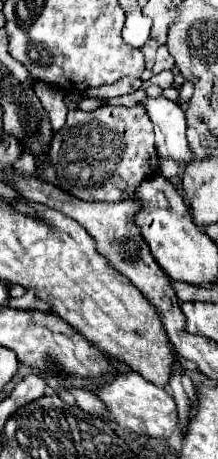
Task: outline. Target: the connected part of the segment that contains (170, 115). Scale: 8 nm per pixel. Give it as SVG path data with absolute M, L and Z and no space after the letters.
M165 97L147 99L143 105L147 107L147 115L155 125L155 145L159 157L173 159L179 165L191 163L195 155L187 141L187 123L183 109Z

